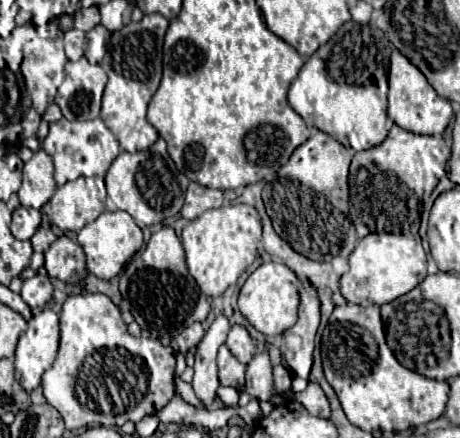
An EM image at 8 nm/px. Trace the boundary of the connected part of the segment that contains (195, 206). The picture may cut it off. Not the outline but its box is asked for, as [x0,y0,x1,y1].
[180,182,224,220]

